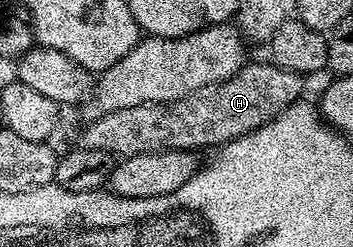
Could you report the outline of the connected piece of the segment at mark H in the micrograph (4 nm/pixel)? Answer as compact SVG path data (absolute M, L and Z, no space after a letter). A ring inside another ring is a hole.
M271 61L265 63L247 62L234 76L221 81L209 91L201 91L182 99L167 101L160 105L139 105L136 108L122 108L120 111L108 112L104 116L93 118L83 131L79 144L83 149L102 150L115 156L126 158L134 154L144 154L154 150L190 150L201 151L204 147L217 148L228 144L244 134L255 132L265 123L270 122L286 107L302 96L303 76L286 71Z

